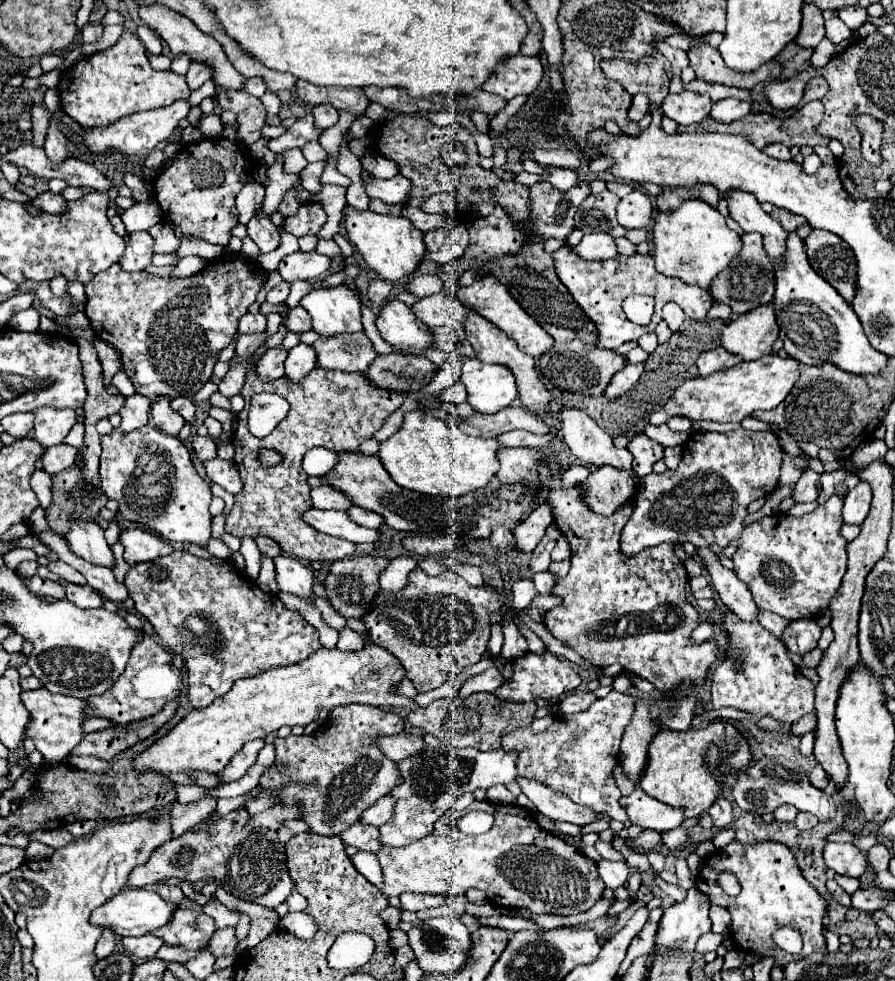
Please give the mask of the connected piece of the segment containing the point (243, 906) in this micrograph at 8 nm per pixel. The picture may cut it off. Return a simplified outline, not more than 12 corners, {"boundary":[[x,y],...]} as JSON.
{"boundary":[[217,887],[215,897],[225,907],[245,913],[251,929],[237,953],[269,937],[279,915],[263,905],[241,901]]}

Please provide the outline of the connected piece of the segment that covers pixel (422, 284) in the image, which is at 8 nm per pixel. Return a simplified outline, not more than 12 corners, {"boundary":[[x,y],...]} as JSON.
{"boundary":[[417,273],[407,291],[429,297],[443,291],[439,275]]}

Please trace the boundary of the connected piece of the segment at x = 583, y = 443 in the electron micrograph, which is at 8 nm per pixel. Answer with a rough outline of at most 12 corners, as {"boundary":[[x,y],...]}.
{"boundary":[[587,413],[553,415],[571,453],[583,463],[631,470],[633,455]]}

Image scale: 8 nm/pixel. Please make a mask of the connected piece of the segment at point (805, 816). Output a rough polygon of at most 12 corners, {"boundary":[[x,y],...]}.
{"boundary":[[797,813],[795,827],[801,831],[817,825],[815,815]]}

